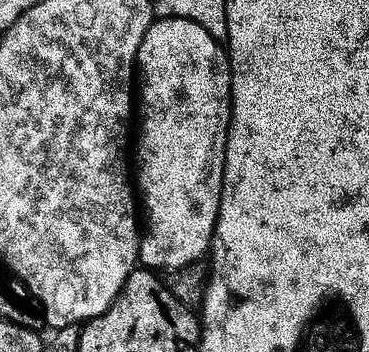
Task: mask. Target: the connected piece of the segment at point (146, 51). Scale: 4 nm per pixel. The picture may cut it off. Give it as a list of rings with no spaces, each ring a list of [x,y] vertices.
[[[156,19],[151,29],[145,34],[145,42],[141,42],[138,75],[141,77],[141,99],[137,104],[137,116],[143,119],[143,129],[137,132],[137,148],[139,144],[139,168],[137,164],[137,188],[141,193],[141,204],[147,207],[145,231],[139,245],[139,264],[147,270],[160,270],[164,273],[181,271],[190,264],[202,261],[210,253],[211,239],[215,236],[215,227],[219,221],[219,207],[223,197],[223,179],[225,178],[225,162],[227,161],[227,135],[231,129],[231,61],[229,52],[220,41],[209,34],[197,22],[188,20]]]

